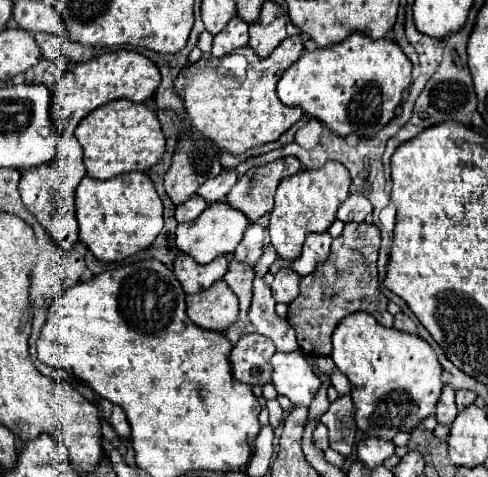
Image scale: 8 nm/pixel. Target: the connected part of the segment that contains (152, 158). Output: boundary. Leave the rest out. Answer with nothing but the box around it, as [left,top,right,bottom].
[75,101,165,179]

